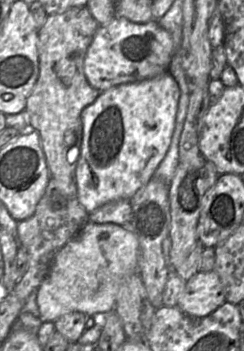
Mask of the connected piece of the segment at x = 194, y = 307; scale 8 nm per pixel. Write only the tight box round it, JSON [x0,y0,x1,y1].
[177,271,226,317]

